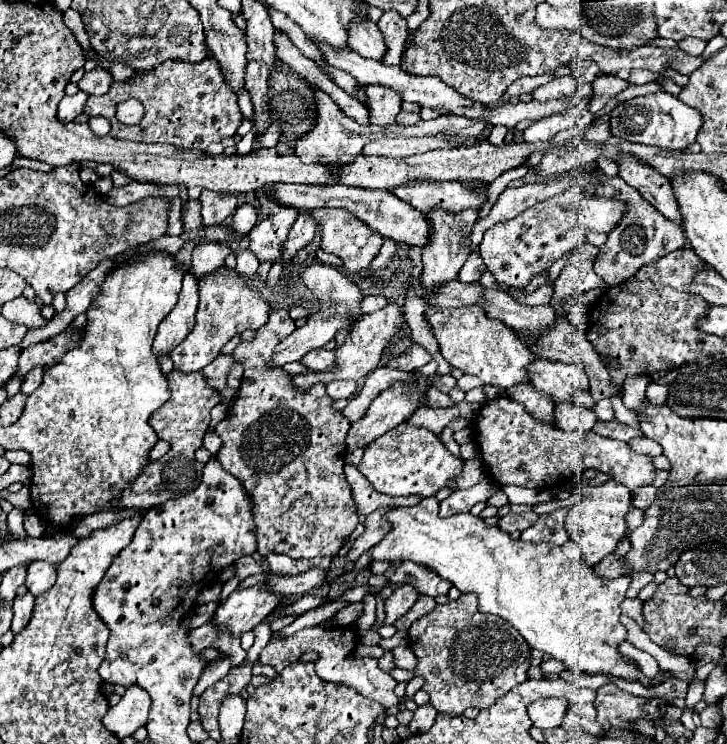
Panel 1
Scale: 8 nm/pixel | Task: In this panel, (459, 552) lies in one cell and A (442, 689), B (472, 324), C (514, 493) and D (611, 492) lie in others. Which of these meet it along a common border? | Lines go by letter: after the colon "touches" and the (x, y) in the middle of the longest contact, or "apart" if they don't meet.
A: touches (500, 617)
B: apart
C: apart
D: touches (581, 553)

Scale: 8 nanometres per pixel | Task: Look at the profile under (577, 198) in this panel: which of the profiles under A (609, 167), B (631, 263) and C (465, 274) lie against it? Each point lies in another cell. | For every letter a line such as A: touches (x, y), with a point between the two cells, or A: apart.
A: apart
B: touches (611, 198)
C: touches (482, 260)

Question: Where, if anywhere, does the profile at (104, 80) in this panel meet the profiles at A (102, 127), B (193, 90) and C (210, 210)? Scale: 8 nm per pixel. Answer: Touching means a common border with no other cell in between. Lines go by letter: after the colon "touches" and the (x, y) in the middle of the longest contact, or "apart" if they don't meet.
A: apart
B: touches (102, 94)
C: apart

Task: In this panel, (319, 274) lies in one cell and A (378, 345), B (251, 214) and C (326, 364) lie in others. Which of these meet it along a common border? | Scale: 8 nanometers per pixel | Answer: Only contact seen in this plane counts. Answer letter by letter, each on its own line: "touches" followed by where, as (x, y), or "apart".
A: touches (352, 322)
B: apart
C: touches (310, 350)

